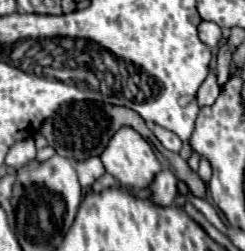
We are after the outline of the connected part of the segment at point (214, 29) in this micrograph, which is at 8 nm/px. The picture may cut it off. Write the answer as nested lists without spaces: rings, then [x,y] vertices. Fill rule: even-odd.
[[[203,20],[203,22],[199,24],[199,38],[201,38],[207,46],[217,46],[221,34],[223,34],[223,32],[221,32],[221,28],[219,28],[215,22]]]

